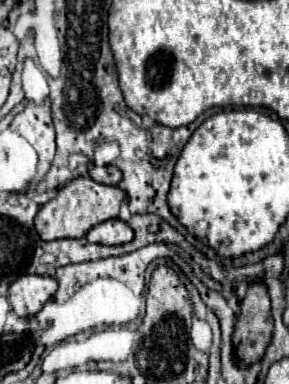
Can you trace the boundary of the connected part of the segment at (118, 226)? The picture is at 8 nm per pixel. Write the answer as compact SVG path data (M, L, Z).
M113 218L107 222L101 222L97 226L93 226L87 232L87 240L95 242L95 244L107 244L107 246L115 246L115 244L125 244L133 240L133 230L127 222Z

